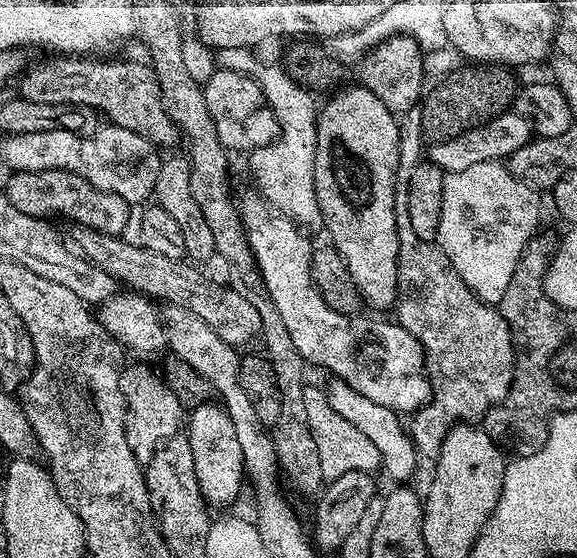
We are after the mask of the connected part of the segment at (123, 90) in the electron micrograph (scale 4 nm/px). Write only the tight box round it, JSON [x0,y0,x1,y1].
[18,56,180,148]

